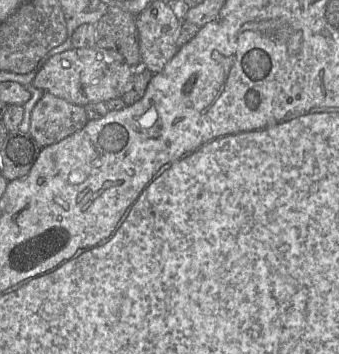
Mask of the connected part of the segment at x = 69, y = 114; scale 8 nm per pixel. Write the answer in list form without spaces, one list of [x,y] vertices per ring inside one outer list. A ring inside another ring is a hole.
[[[44,93],[33,108],[29,133],[41,147],[46,147],[78,132],[88,121],[83,106]]]

